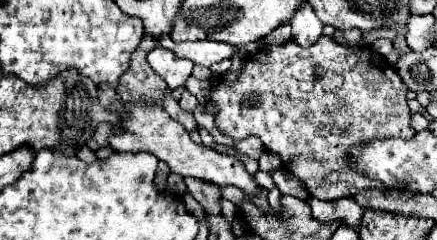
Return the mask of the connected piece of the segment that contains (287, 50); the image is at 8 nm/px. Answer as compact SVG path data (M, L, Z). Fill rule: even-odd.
M322 35L314 45L302 47L296 41L282 45L266 45L256 55L248 57L238 79L228 83L224 79L212 79L208 103L214 107L216 127L238 139L256 135L262 139L268 151L274 151L284 161L284 169L302 179L312 197L322 201L334 201L336 197L348 197L356 189L380 189L372 185L366 177L356 177L344 169L344 157L356 141L366 141L372 137L412 137L410 109L406 105L406 85L400 81L394 67L376 53L372 47L340 45L332 37Z

